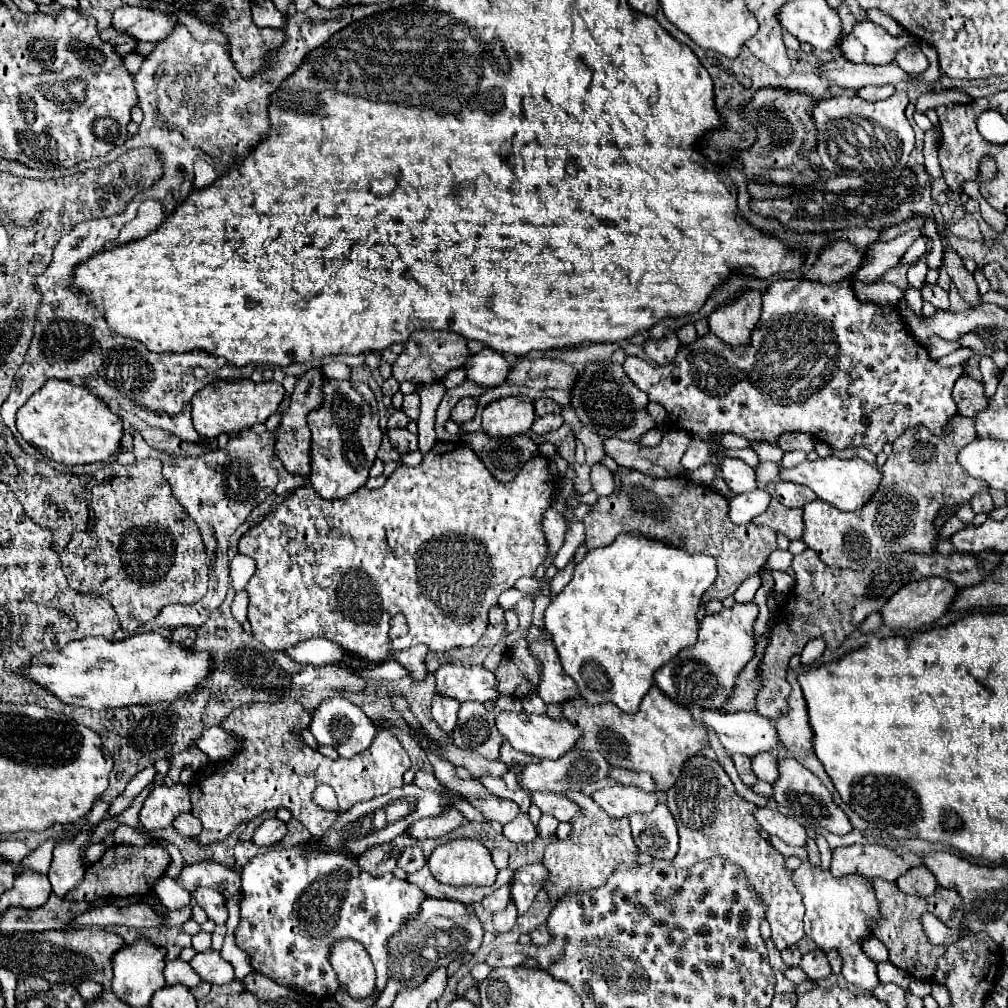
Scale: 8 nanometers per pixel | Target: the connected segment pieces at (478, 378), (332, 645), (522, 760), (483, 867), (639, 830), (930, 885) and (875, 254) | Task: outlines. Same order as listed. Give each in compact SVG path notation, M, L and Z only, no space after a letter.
M484 348L478 354L472 354L466 360L466 374L468 380L486 386L486 388L496 388L502 386L512 370L512 364L506 362L506 358L490 348Z
M310 638L310 640L300 642L300 646L286 650L286 654L294 662L302 662L302 664L310 664L310 666L324 666L324 664L340 662L346 652L336 642L330 642L324 638Z
M504 742L502 748L500 748L500 760L506 762L506 764L512 764L512 766L516 766L516 768L522 768L522 766L532 764L532 762L540 762L536 756L528 756L528 754L524 754L524 752L512 750L512 748L508 746L508 742Z
M452 840L436 846L428 868L438 882L450 886L492 886L498 874L490 850L476 840Z
M658 804L648 814L630 814L630 828L636 848L650 858L672 860L678 850L676 822L666 804Z
M914 866L908 870L908 874L900 876L896 880L896 884L900 886L900 890L904 894L910 894L910 896L920 896L920 898L928 898L934 894L936 890L936 878L934 874L924 866Z
M922 228L908 230L908 232L904 232L902 236L890 240L890 242L876 240L874 244L870 244L870 246L866 248L868 260L866 260L864 266L854 274L854 278L860 280L860 282L864 282L864 284L876 282L886 270L890 270L892 266L900 264L904 252L910 248L910 244L912 244L918 236L922 236Z

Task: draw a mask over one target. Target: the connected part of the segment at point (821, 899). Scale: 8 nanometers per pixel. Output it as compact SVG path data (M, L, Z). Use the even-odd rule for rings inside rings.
M804 862L800 868L794 870L794 884L798 892L804 896L806 936L812 938L824 952L832 948L840 950L844 958L842 974L846 976L846 980L858 988L874 990L880 984L876 976L876 964L870 958L866 958L858 944L862 936L870 936L870 926L878 918L878 904L868 880L858 874L834 878L830 872L824 872L820 868L810 866L810 862Z

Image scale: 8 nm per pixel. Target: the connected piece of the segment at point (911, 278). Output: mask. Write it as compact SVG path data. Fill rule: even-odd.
M916 260L914 264L910 264L910 268L908 268L908 286L910 288L916 288L916 290L922 288L922 272L924 274L928 272L928 268L926 268L926 264L922 264L922 260Z

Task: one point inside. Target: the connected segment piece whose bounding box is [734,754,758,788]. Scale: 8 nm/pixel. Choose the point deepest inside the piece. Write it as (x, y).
(743, 764)

